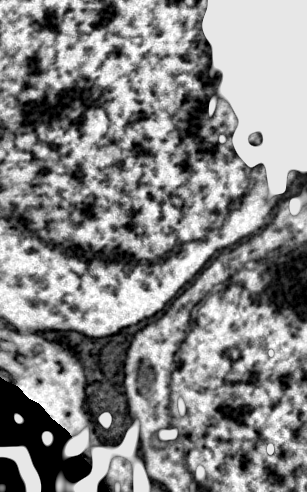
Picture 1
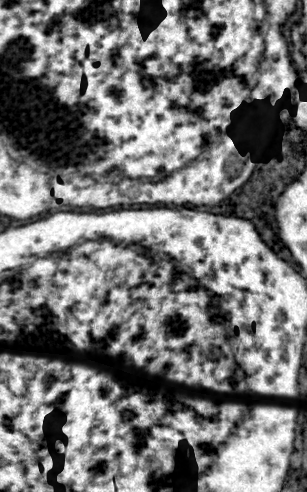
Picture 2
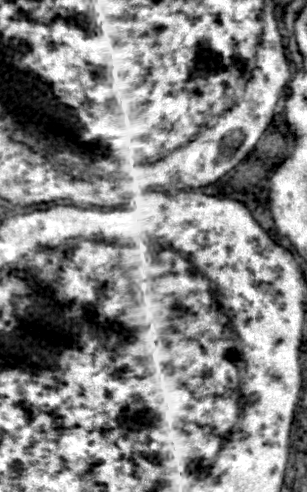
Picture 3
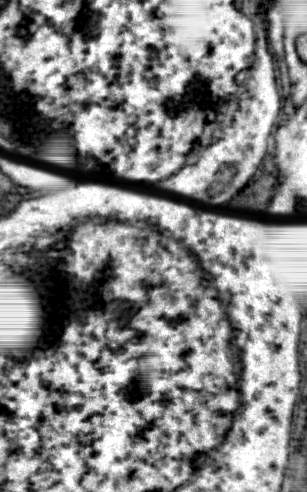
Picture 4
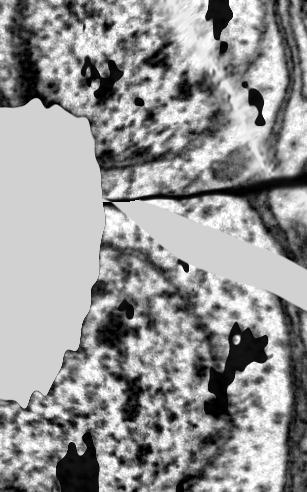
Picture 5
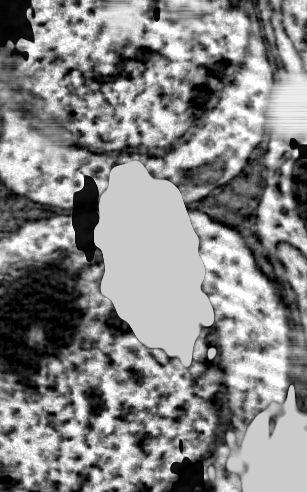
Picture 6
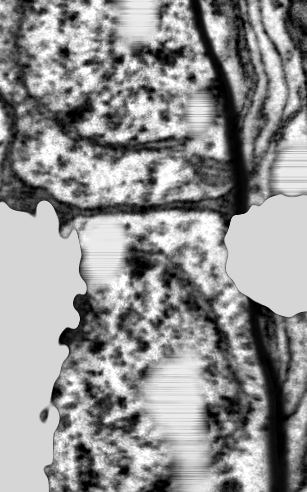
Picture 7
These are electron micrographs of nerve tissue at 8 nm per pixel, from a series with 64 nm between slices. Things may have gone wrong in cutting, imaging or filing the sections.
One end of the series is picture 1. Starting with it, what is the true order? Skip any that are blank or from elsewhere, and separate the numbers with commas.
1, 2, 3, 4, 5, 6, 7

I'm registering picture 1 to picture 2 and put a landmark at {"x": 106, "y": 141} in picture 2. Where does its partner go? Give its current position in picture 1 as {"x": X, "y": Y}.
{"x": 259, "y": 303}

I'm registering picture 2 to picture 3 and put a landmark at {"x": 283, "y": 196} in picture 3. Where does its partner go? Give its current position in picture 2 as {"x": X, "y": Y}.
{"x": 285, "y": 217}

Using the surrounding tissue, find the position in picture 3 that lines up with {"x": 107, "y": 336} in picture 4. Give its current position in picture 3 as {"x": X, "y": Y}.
{"x": 105, "y": 359}

